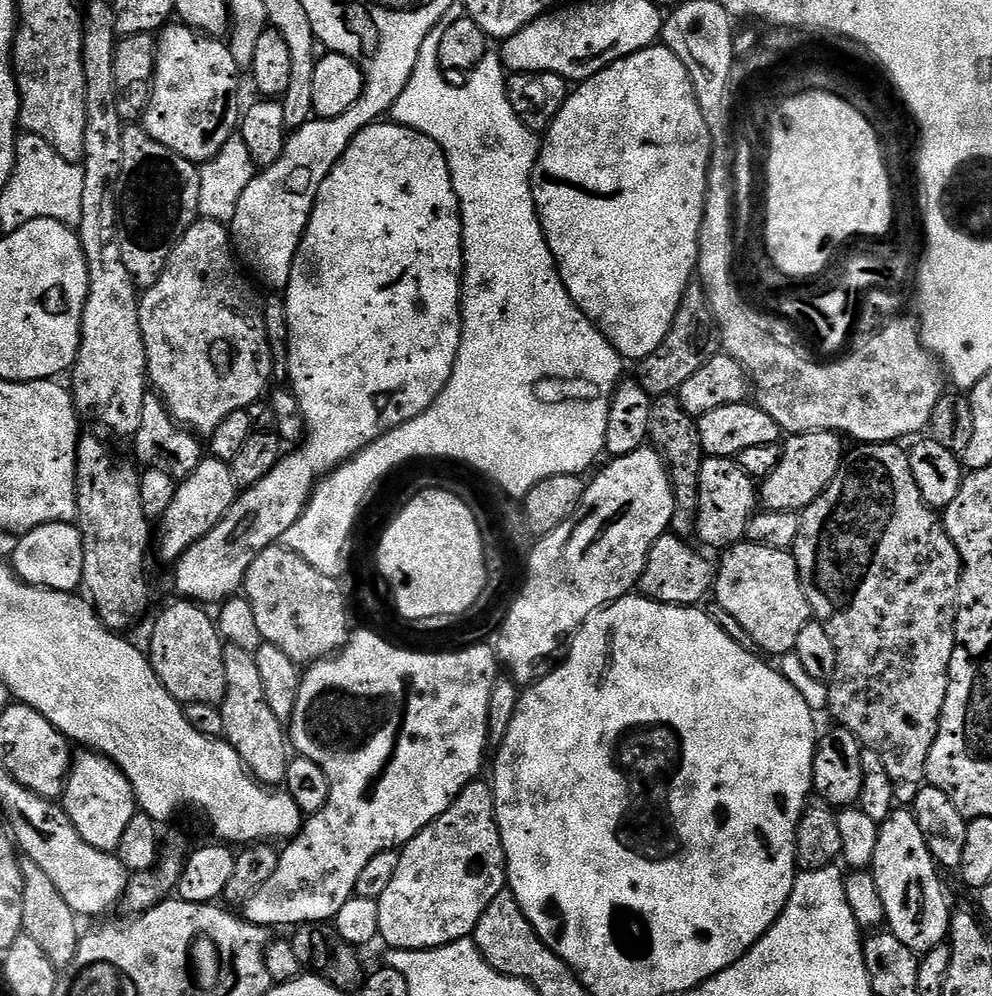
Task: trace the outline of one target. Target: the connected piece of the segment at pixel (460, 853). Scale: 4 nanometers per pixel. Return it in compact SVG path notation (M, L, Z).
M477 778L467 784L449 808L399 849L398 870L378 906L379 939L398 952L425 952L473 935L490 902L506 888L506 865L500 827L496 825L496 793L491 783Z

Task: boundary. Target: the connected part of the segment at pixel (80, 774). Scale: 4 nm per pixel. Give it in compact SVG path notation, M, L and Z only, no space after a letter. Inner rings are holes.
M91 750L75 753L68 784L64 787L62 807L70 822L74 822L74 830L82 834L86 843L110 853L119 849L122 834L126 834L126 826L130 826L138 811L136 795L126 774L122 774L115 762Z

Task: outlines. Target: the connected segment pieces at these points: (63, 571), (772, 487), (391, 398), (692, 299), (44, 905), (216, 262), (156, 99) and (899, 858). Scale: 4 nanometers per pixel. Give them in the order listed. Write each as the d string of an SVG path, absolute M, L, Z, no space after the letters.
M75 523L43 524L23 533L10 557L10 567L23 583L55 592L75 593L82 585L82 534Z
M798 432L783 441L778 466L758 488L758 500L767 511L803 512L834 482L846 455L845 441L835 432Z
M377 122L368 128L363 128L348 144L348 149L342 158L326 174L322 186L316 195L312 213L300 245L294 254L294 262L290 270L290 282L283 293L286 314L288 315L288 380L290 391L296 396L300 413L304 419L304 438L302 443L292 453L285 455L254 486L243 489L237 495L236 501L220 521L211 528L202 539L194 542L175 561L176 568L176 596L199 602L201 605L213 606L237 595L241 591L244 576L250 570L250 562L262 554L262 550L273 547L283 541L286 530L298 522L316 490L317 484L328 473L333 472L352 457L356 456L366 446L370 446L382 434L410 422L418 414L422 414L442 394L450 374L454 370L454 362L458 358L458 346L462 334L462 318L460 317L460 285L464 283L464 239L462 238L462 222L460 221L460 207L458 198L454 194L454 182L450 178L450 166L438 146L426 134L413 128L407 128L395 122Z
M693 282L684 292L682 302L678 306L678 314L674 314L670 334L662 338L662 346L658 346L654 354L635 365L634 379L650 397L671 396L679 393L682 382L687 382L701 366L706 366L706 362L710 362L710 358L717 355L719 348L720 333L710 310L710 302L703 286Z
M21 859L20 869L22 870L22 926L23 935L34 938L42 954L50 958L50 962L57 970L68 968L74 962L74 956L78 954L80 937L82 935L81 921L74 910L62 898L58 886L54 881L32 860Z
M200 218L190 226L190 230L186 230L186 234L176 244L176 249L170 254L168 264L162 270L158 282L154 282L154 286L147 289L140 296L140 325L142 326L142 338L146 346L148 378L151 387L155 389L160 399L168 407L168 412L172 415L173 420L197 434L211 434L214 430L218 430L219 424L228 415L248 409L254 401L261 399L269 391L268 383L273 383L274 380L272 375L272 355L270 354L270 342L266 334L262 296L259 296L252 289L251 282L240 273L239 267L241 268L241 265L238 263L238 256L234 251L234 240L230 235L229 229L213 220Z
M169 23L156 36L156 75L152 77L150 102L144 111L144 131L154 138L154 142L174 150L174 154L186 158L192 164L205 164L214 158L214 154L218 154L218 150L222 150L222 146L237 131L242 115L240 76L242 70L238 62L234 62L231 47L223 39L195 32L186 24Z
M897 807L879 826L878 847L874 850L870 871L874 882L878 882L878 894L882 894L887 931L892 932L898 942L910 946L914 953L934 950L934 946L947 941L953 913L953 909L948 908L948 896L940 881L938 865L932 859L912 810Z

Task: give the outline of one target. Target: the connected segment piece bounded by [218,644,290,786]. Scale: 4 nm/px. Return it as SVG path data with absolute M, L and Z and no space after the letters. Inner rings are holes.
M225 644L224 661L226 662L226 698L218 705L222 714L222 726L224 727L223 739L242 758L242 762L248 767L249 772L265 786L283 785L286 778L286 770L290 759L290 740L286 735L285 725L270 710L266 703L266 690L262 690L262 677L258 670L258 662L255 655L242 650L233 644Z

